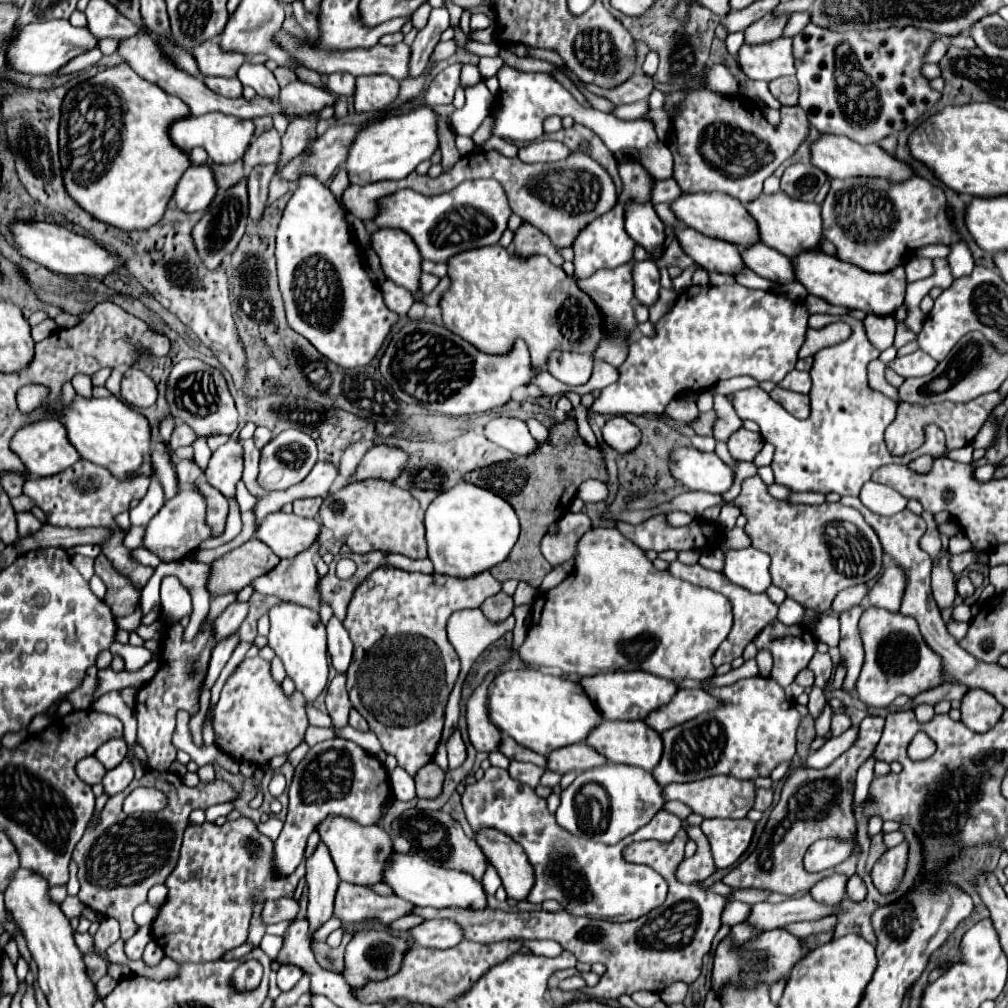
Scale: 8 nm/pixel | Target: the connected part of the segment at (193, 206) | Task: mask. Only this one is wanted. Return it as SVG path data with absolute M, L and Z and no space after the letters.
M209 163L191 165L181 177L181 181L173 193L171 205L185 213L203 211L209 207L215 193L217 193L217 185L215 185Z

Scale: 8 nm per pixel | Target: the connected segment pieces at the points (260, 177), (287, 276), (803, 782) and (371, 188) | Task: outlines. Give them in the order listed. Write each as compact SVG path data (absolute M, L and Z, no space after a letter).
M259 165L249 171L249 217L251 221L263 219L269 195L269 181L275 175L275 165Z
M299 177L295 183L295 191L283 211L281 223L277 227L277 273L279 273L279 289L285 303L287 323L299 335L303 335L321 355L339 367L353 369L363 367L375 359L381 351L387 335L393 325L399 323L401 317L391 313L385 305L379 287L369 279L369 273L363 265L363 253L355 239L351 237L347 213L337 201L337 197L325 187L317 177Z
M865 717L859 725L855 743L843 755L839 755L829 767L793 769L785 779L779 803L773 807L755 851L747 859L743 859L735 869L731 869L723 877L723 883L729 885L731 889L761 887L775 893L795 895L799 891L813 887L817 881L821 881L821 877L829 877L833 873L847 873L847 877L851 877L855 873L859 849L855 849L855 853L841 865L821 873L807 873L803 867L803 855L809 849L809 845L815 843L817 839L825 837L845 839L853 835L855 817L851 813L851 801L853 801L855 773L859 765L875 751L881 733L883 733L883 717Z
M495 149L477 151L477 153L469 153L469 155L461 157L461 161L457 161L457 165L449 173L441 173L437 179L431 179L427 175L419 175L413 171L409 177L405 177L401 181L377 181L377 183L365 185L365 187L351 183L345 189L341 199L343 199L343 205L347 207L347 211L351 211L357 219L367 221L367 219L373 219L377 213L377 199L381 199L389 193L395 193L399 189L415 189L423 195L441 195L441 193L451 191L453 187L457 187L465 179L479 179L479 177L497 179L507 193L507 201L509 201L511 211L515 215L519 215L523 221L529 221L531 225L541 229L553 241L555 247L569 247L573 243L573 239L577 237L577 233L587 223L591 223L595 217L607 213L617 203L617 191L615 191L611 175L607 173L607 169L603 169L589 155L571 153L565 161L527 165L517 157L509 159Z

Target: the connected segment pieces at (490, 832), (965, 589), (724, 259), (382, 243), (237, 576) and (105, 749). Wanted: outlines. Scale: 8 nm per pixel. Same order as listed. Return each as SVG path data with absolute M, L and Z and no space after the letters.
M481 829L475 841L489 863L497 869L507 897L525 901L533 889L533 867L521 845L497 829Z
M963 575L963 577L957 581L957 593L959 593L963 599L967 599L967 597L971 597L971 595L975 593L975 587L973 587L973 583L971 583L971 579L969 579L967 575Z
M677 227L675 231L683 251L707 271L727 273L735 277L745 269L745 261L741 261L741 251L737 245L721 239L711 239L689 227Z
M379 229L373 237L371 237L373 249L377 251L379 259L381 259L381 267L387 279L391 279L395 285L401 285L405 289L409 289L413 293L413 297L417 297L417 301L421 301L419 297L419 279L421 279L421 253L417 249L417 245L413 243L411 237L407 237L405 233L401 233L399 229Z
M251 537L241 547L225 553L211 563L207 591L211 597L233 593L249 585L261 573L271 571L281 559L257 537Z
M111 739L105 745L101 745L101 749L97 749L95 757L103 763L103 767L109 771L113 767L117 767L117 763L121 763L127 755L127 743L123 739Z

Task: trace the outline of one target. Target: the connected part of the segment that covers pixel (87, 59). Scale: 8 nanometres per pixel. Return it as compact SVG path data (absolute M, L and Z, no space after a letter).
M91 49L89 53L79 55L79 57L75 57L73 61L69 61L69 65L65 65L63 69L59 69L59 73L75 73L75 71L83 71L83 69L87 69L87 67L97 65L97 63L101 61L101 57L103 57L103 53L101 53L99 49Z

